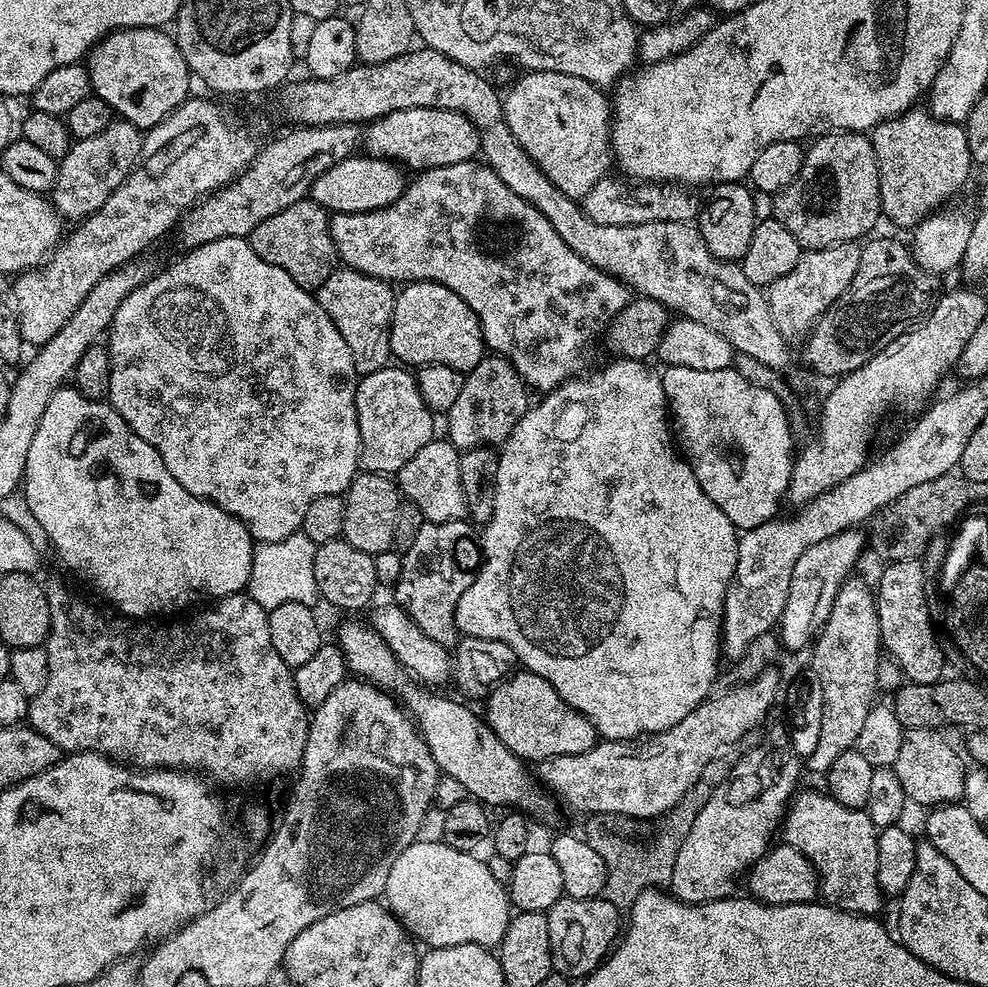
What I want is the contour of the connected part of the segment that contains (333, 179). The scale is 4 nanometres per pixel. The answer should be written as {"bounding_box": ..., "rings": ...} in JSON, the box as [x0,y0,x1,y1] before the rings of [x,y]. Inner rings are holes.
{"bounding_box":[308,154,406,214],"rings":[[[353,154],[320,174],[311,184],[308,196],[332,214],[384,208],[395,202],[405,190],[406,176],[401,171],[403,169],[395,161],[367,154]]]}

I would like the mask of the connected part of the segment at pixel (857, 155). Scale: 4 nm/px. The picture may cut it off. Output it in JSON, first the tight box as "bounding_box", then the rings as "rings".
{"bounding_box":[774,130,881,249],"rings":[[[833,130],[820,135],[811,141],[812,145],[807,145],[804,153],[804,165],[800,171],[800,176],[794,182],[790,182],[790,186],[786,186],[781,192],[774,195],[774,218],[778,222],[782,222],[782,226],[786,226],[786,230],[790,230],[790,234],[794,234],[794,238],[798,238],[801,249],[810,248],[829,248],[831,244],[846,244],[849,242],[859,241],[859,236],[867,237],[872,227],[876,224],[876,219],[881,219],[880,211],[880,175],[878,174],[878,158],[874,154],[874,146],[871,139],[863,132],[845,132],[843,130]]]}

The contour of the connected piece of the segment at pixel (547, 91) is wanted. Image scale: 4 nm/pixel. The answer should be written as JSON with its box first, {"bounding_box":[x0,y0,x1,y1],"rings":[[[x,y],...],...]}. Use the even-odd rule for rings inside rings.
{"bounding_box":[503,70,613,202],"rings":[[[531,70],[523,73],[524,77],[511,81],[508,96],[503,97],[504,117],[506,126],[518,138],[522,150],[530,154],[530,158],[566,194],[577,202],[583,201],[587,192],[600,181],[603,176],[609,175],[613,167],[612,154],[612,105],[609,97],[604,97],[599,87],[574,74],[558,74],[557,72],[534,72]]]}

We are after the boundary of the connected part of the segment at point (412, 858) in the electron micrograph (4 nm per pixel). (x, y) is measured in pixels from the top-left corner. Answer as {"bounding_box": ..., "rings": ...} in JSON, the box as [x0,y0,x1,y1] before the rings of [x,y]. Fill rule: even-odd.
{"bounding_box":[383,838,510,950],"rings":[[[418,838],[410,846],[406,846],[406,850],[398,854],[398,858],[394,858],[394,866],[390,866],[390,874],[386,877],[383,903],[409,933],[428,948],[480,944],[489,950],[495,949],[502,942],[510,919],[507,887],[500,884],[494,874],[490,874],[487,863],[483,859],[479,860],[476,857],[478,855],[454,849],[440,838],[424,839]]]}

